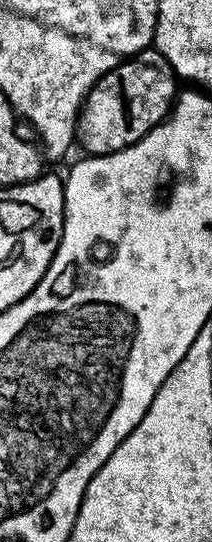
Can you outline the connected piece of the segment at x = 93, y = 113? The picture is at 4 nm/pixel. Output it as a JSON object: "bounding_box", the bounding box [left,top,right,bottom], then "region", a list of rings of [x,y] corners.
{"bounding_box":[78,47,178,155],"region":[[[155,47],[143,49],[135,57],[121,61],[115,69],[108,72],[92,86],[84,99],[78,122],[78,141],[84,144],[83,152],[88,155],[103,155],[116,153],[135,141],[141,141],[155,125],[160,124],[169,113],[178,96],[178,78],[176,72],[166,63],[166,59]]]}

